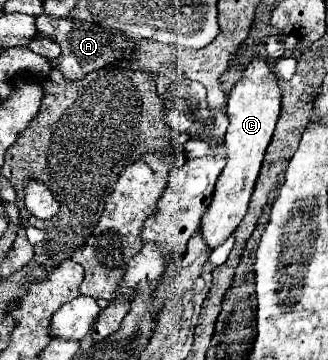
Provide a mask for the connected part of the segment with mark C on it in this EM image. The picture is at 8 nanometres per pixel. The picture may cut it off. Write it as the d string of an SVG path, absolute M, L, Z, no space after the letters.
M253 54L251 62L245 66L239 82L229 92L227 102L227 114L229 114L229 128L225 134L225 146L227 146L227 164L221 172L221 178L217 180L213 202L209 210L205 212L205 218L201 222L201 234L205 242L213 248L229 238L229 234L239 226L243 220L249 198L253 194L255 180L259 176L259 168L267 150L267 144L273 136L277 118L281 110L281 88L277 84L275 72L269 68L267 60L259 54Z

